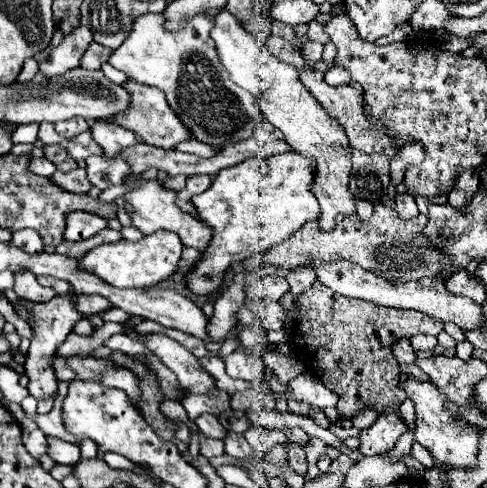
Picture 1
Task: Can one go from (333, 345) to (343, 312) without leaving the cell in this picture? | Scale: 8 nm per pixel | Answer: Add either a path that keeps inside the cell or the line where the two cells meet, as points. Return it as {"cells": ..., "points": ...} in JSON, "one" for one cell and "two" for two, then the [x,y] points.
{"cells":"one","points":[[336,323]]}

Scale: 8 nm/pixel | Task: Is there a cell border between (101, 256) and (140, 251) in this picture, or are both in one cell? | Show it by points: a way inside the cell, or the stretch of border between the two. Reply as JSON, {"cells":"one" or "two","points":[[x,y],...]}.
{"cells":"one","points":[[123,250]]}

